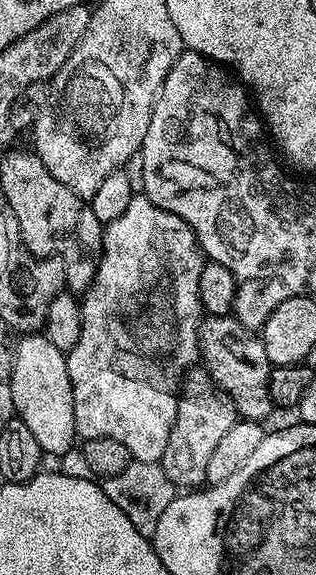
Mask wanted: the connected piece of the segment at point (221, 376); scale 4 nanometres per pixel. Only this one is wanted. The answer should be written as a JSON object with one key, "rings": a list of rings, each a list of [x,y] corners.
{"rings":[[[232,314],[210,315],[202,318],[199,341],[203,369],[219,389],[229,394],[240,418],[261,423],[269,414],[274,414],[269,392],[271,364],[260,338],[254,332],[247,330]]]}

